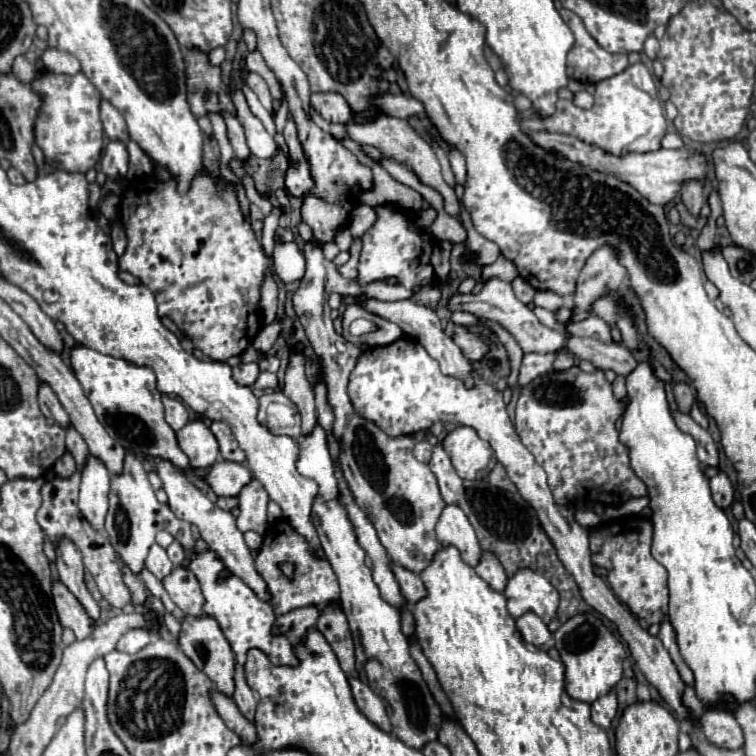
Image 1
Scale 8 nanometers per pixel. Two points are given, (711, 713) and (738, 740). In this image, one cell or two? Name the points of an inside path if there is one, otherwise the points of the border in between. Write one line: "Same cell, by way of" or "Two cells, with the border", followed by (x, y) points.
Same cell, by way of (738, 736)

